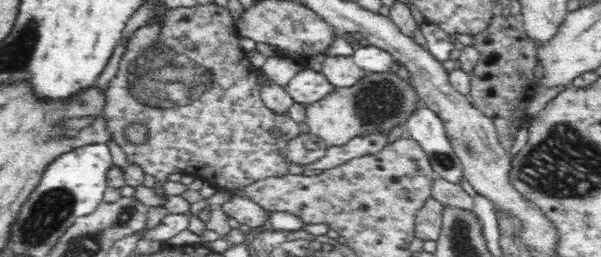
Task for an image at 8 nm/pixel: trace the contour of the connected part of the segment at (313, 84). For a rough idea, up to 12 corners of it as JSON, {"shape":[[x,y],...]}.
{"shape":[[304,68],[286,85],[294,102],[313,104],[334,93],[321,71]]}

